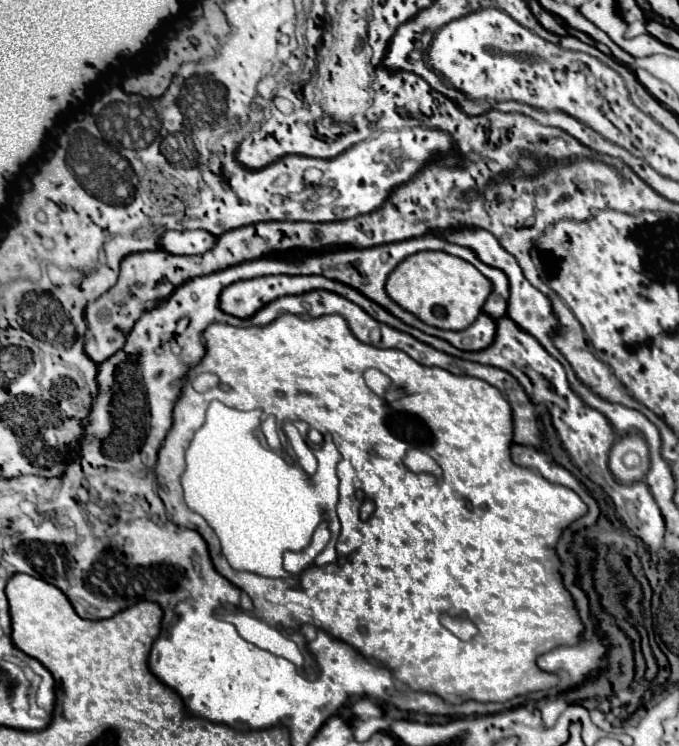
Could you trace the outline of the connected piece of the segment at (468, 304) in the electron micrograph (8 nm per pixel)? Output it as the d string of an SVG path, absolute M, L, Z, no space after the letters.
M422 251L406 257L386 281L388 297L404 311L416 315L426 325L448 331L466 329L482 313L490 291L490 281L476 267L444 251Z

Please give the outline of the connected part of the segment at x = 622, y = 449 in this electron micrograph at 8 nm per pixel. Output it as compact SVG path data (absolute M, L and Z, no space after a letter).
M636 433L618 439L610 451L608 467L618 483L642 481L650 469L646 441Z

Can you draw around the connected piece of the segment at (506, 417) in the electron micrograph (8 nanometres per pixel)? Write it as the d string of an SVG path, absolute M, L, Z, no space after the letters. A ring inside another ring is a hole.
M280 315L264 327L210 323L202 337L206 355L186 375L210 371L220 377L220 385L208 393L196 393L190 385L182 387L174 403L172 429L158 451L154 475L160 487L160 499L172 521L204 537L214 569L252 597L252 615L264 617L268 623L272 623L272 617L284 617L298 627L306 623L314 625L334 639L352 645L362 657L382 663L412 691L426 691L454 705L470 699L478 703L508 701L558 685L556 675L538 671L536 657L554 647L578 643L578 635L582 633L572 597L564 591L558 575L554 545L562 529L586 513L586 505L568 487L554 485L540 473L512 463L512 409L496 387L476 377L452 375L440 367L424 367L398 349L376 349L360 343L342 315L324 315L318 319ZM370 367L380 369L392 381L384 397L376 395L364 381L364 371ZM212 399L240 411L262 409L264 415L274 415L278 425L282 421L304 421L332 439L342 457L338 463L338 519L342 523L338 563L312 569L300 579L256 577L250 583L244 577L248 573L234 571L222 559L214 529L184 503L182 485L178 483L184 449L194 431L204 423L204 413ZM408 449L420 449L430 455L442 467L442 483L430 473L412 473L404 465ZM366 501L374 503L374 513L362 521L360 507ZM444 613L454 619L468 613L468 619L478 627L476 637L460 641L440 623Z

